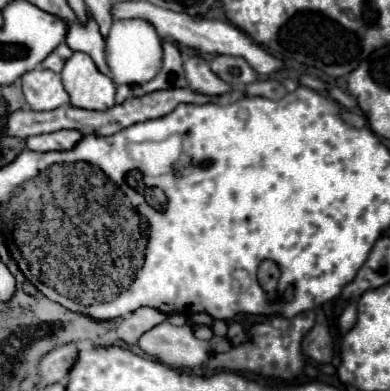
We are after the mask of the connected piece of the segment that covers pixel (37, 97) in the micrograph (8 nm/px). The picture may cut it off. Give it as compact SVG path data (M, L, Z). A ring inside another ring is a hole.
M36 68L22 78L22 90L32 110L54 110L70 104L70 96L60 82L60 74Z

